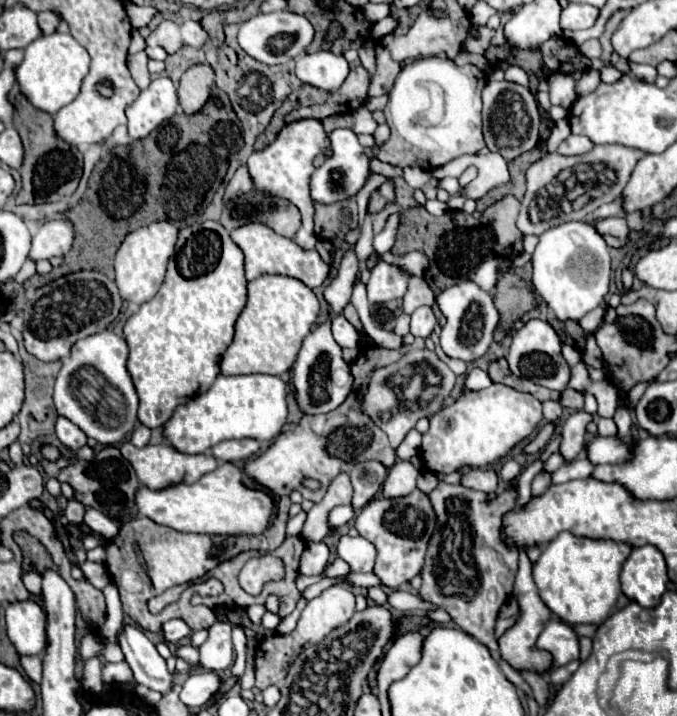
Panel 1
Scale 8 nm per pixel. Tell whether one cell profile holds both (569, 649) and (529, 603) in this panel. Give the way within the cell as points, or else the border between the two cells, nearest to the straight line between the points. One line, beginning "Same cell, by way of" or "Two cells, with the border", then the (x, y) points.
Two cells, with the border (551, 670), (551, 655), (548, 652), (537, 650), (535, 642), (543, 628), (547, 625), (547, 622), (552, 620), (553, 616)

